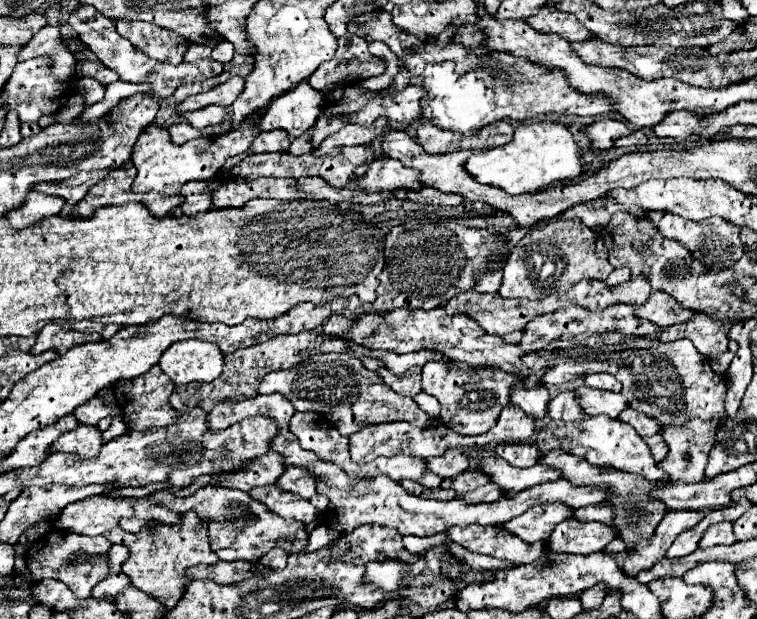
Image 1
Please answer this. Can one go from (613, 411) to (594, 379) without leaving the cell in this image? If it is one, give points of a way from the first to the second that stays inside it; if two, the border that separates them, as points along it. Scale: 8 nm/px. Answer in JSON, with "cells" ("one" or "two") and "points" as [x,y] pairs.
{"cells":"two","points":[[585,384],[588,387],[593,387],[596,389],[605,389],[616,393],[621,392]]}

